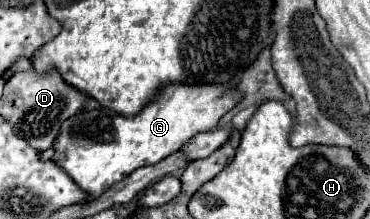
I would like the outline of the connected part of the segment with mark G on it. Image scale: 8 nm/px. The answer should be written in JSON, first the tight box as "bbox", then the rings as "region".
{"bbox":[53,84,241,200],"region":[[[183,84],[161,86],[153,102],[143,106],[137,116],[107,116],[99,110],[77,112],[61,126],[53,160],[89,194],[89,200],[107,192],[115,182],[127,178],[133,170],[157,164],[177,152],[181,144],[199,132],[217,128],[217,122],[239,100],[241,90],[223,84]]]}

